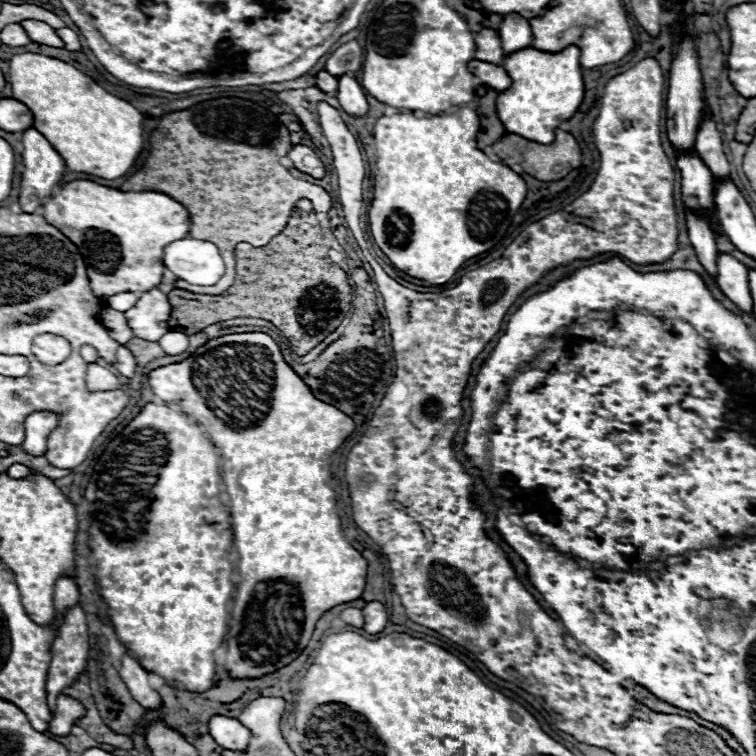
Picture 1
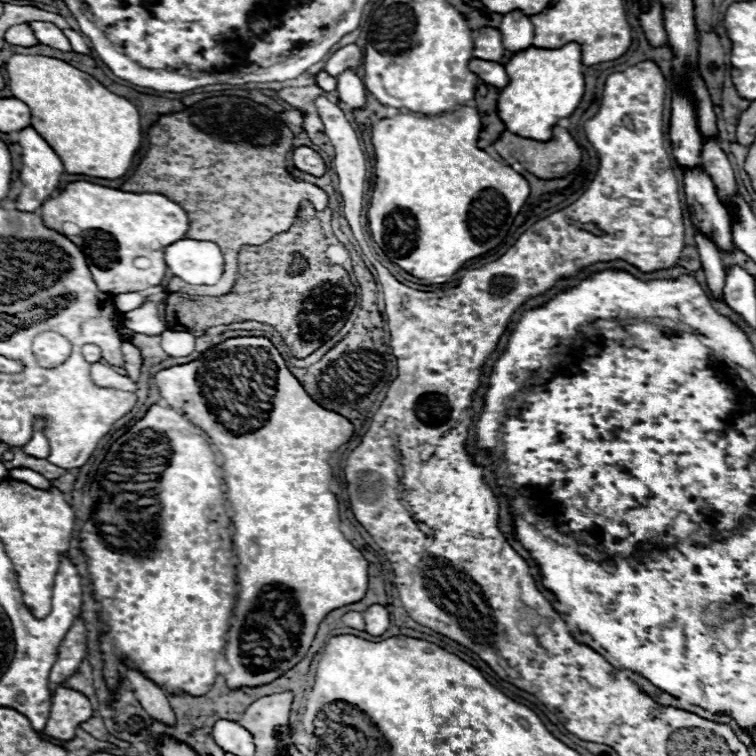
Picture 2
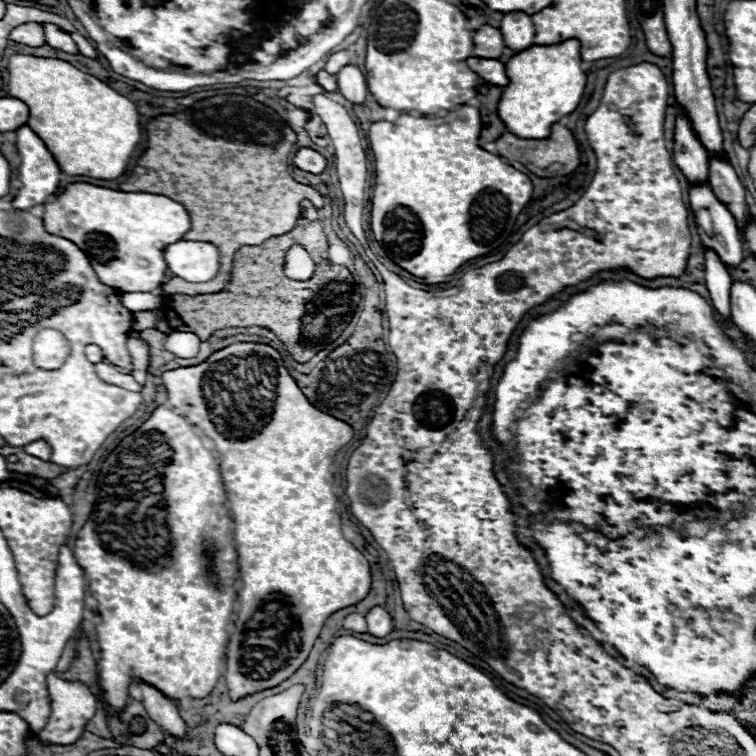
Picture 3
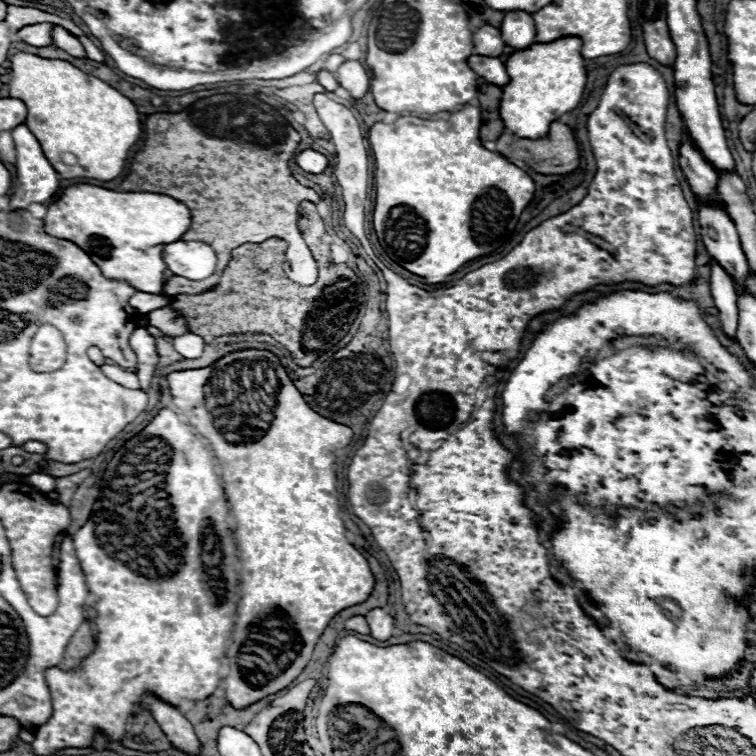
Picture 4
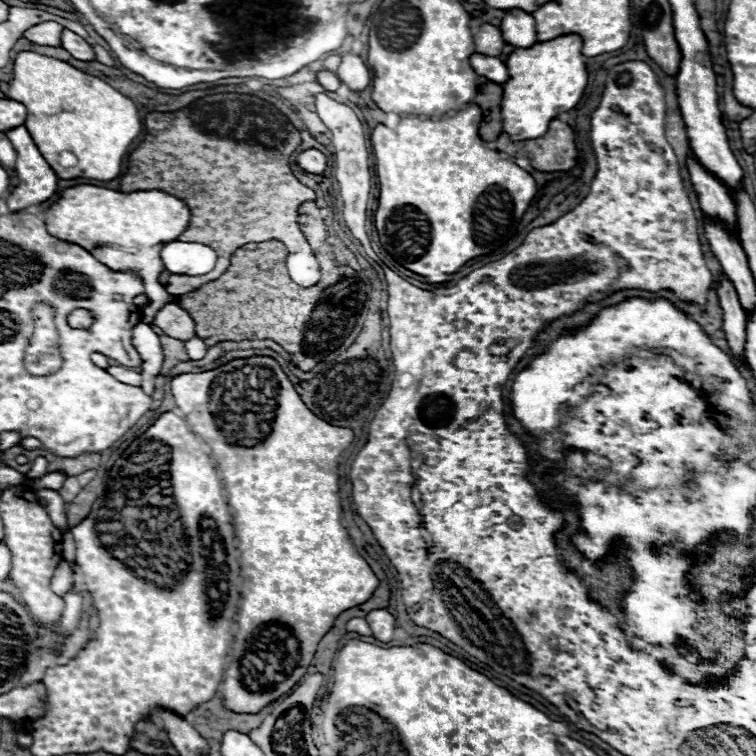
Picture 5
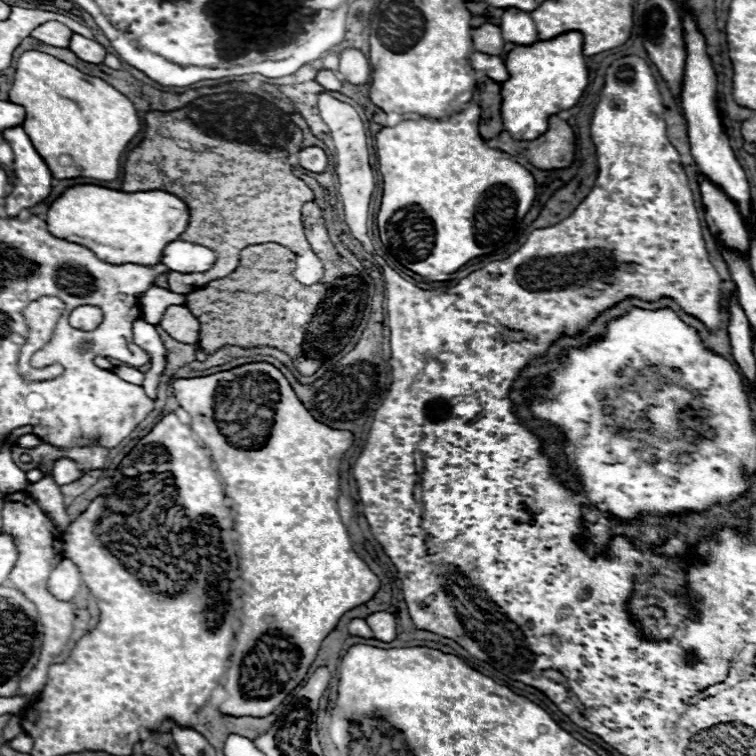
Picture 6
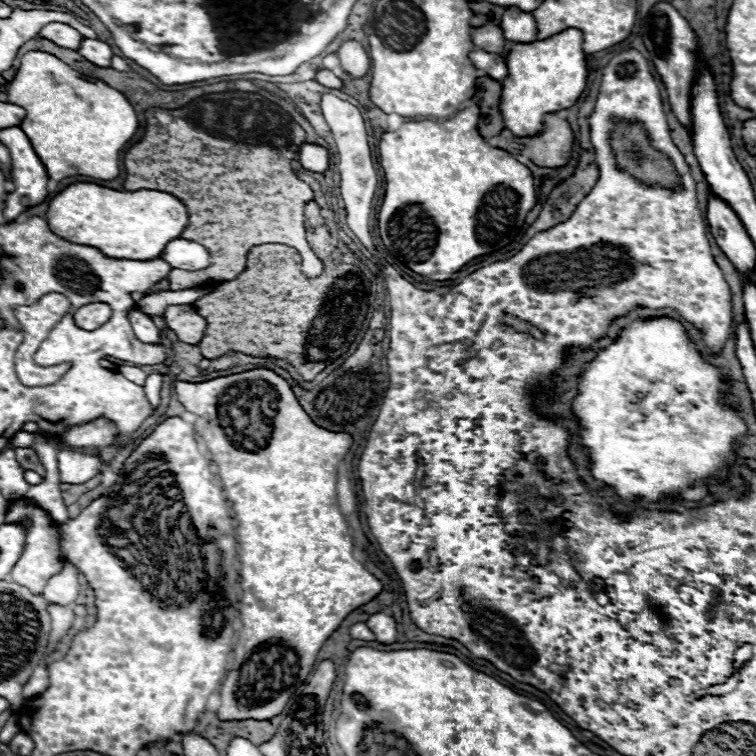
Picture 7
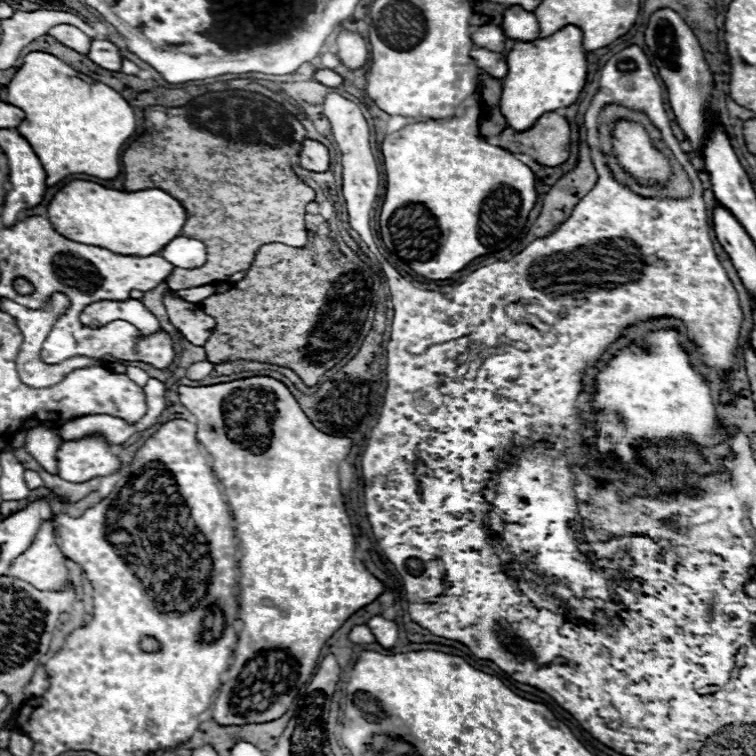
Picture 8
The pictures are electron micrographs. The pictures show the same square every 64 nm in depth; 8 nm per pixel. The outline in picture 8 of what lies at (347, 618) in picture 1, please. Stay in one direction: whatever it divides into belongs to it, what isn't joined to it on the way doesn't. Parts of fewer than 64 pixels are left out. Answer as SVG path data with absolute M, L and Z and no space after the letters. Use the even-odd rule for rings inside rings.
M354 626L352 630L350 630L350 640L354 642L354 644L372 644L374 642L374 634L370 632L370 628L368 626Z

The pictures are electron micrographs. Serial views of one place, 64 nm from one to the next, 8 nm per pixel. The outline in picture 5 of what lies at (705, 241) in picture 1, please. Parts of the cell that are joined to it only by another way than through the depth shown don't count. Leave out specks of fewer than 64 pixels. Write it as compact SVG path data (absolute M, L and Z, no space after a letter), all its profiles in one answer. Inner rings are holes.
M720 278L718 280L718 300L720 300L720 306L722 306L722 312L724 312L724 334L726 334L726 340L728 340L728 346L730 346L730 352L740 358L742 362L746 362L746 356L744 356L744 340L746 340L746 312L744 308L740 306L740 300L738 300L738 294L732 286L732 282L728 278Z

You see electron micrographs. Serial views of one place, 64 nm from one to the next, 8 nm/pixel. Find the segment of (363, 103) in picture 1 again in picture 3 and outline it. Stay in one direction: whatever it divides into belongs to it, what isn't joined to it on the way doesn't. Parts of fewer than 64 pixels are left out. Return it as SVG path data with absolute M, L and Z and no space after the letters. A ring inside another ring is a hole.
M354 64L344 66L338 74L336 74L336 82L338 82L338 90L342 92L342 96L354 104L364 102L366 94L368 94L368 82L362 74L362 70Z

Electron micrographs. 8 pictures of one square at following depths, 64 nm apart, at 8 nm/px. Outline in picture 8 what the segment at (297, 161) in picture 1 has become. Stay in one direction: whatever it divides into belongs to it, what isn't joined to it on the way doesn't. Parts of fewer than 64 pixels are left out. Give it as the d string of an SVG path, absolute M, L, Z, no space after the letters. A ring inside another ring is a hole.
M304 140L300 150L300 166L312 172L326 172L330 166L328 148L316 140Z

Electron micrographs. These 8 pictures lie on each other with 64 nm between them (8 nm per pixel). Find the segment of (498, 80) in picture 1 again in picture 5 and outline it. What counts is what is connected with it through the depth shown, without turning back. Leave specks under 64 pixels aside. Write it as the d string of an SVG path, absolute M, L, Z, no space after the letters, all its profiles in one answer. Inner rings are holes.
M472 54L470 56L470 66L476 70L476 74L486 76L488 80L496 82L496 84L504 84L510 76L506 70L506 64L500 58L488 58L484 54Z

